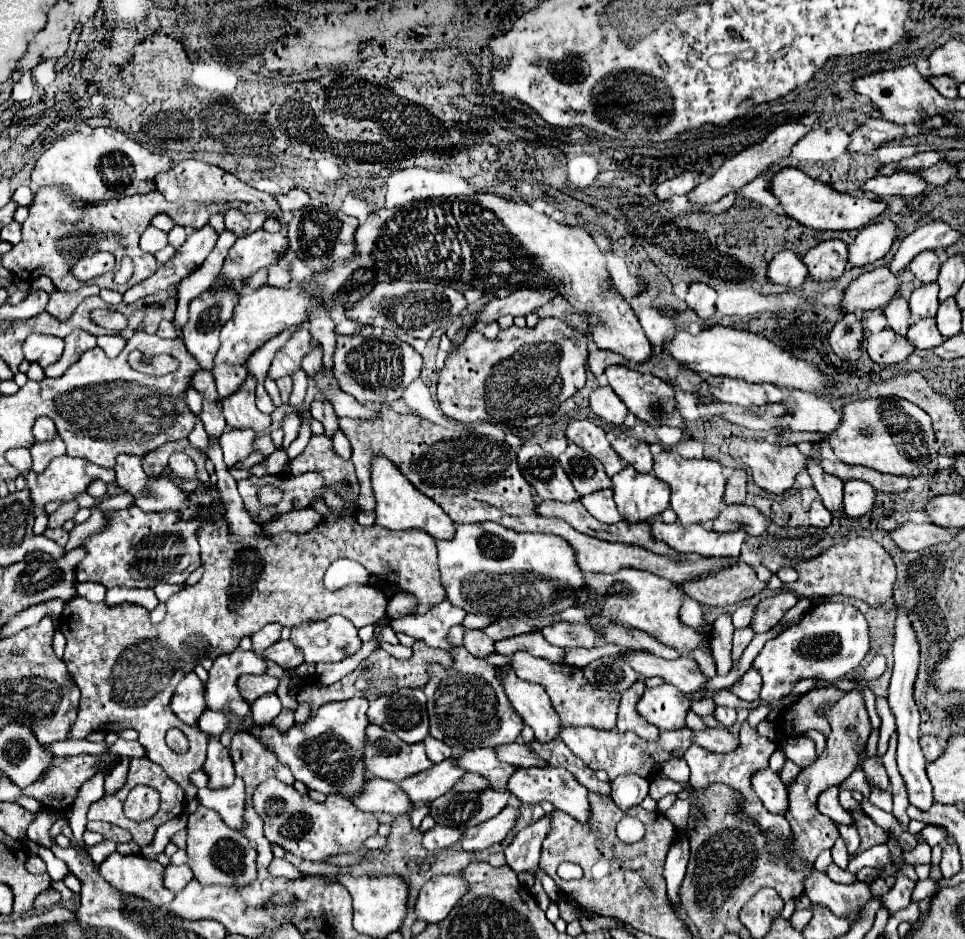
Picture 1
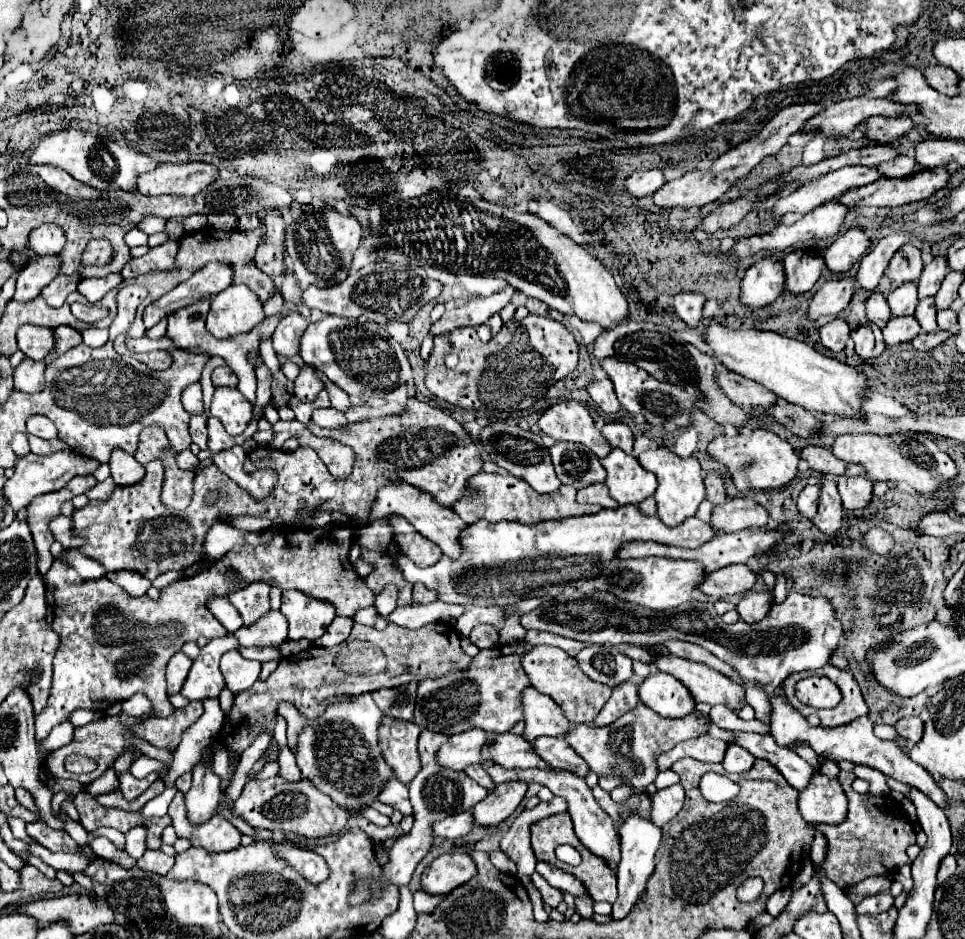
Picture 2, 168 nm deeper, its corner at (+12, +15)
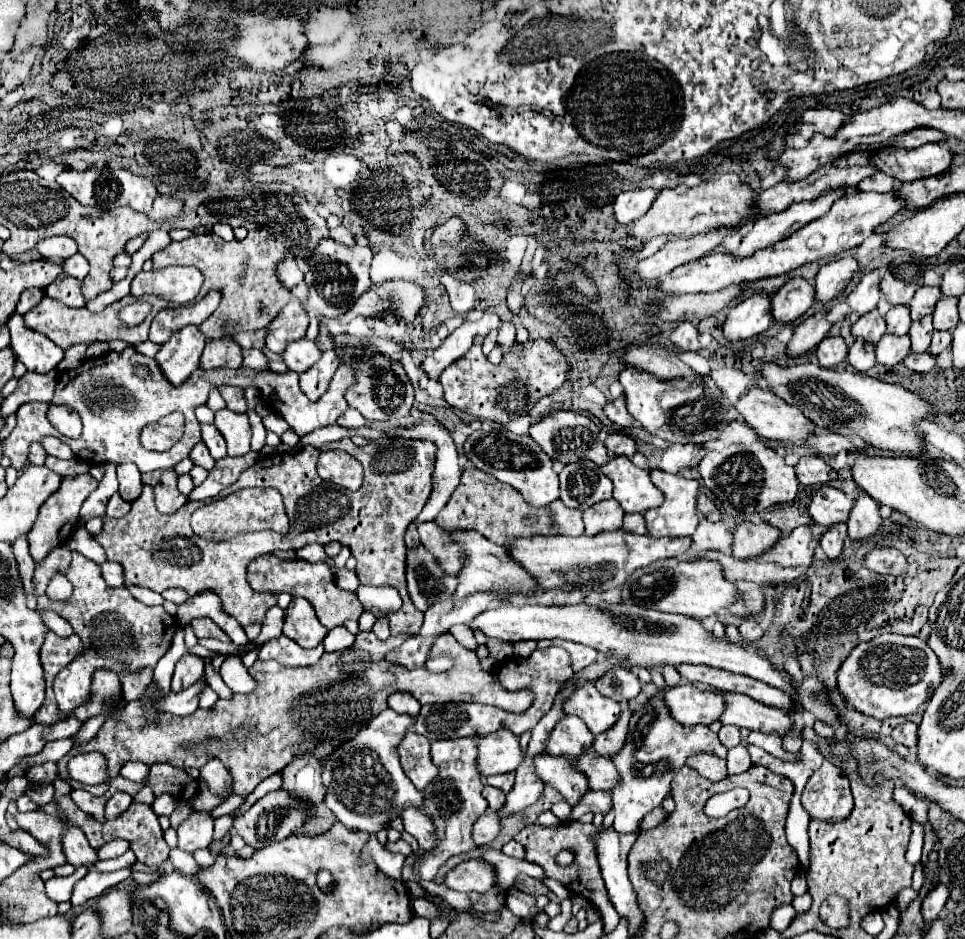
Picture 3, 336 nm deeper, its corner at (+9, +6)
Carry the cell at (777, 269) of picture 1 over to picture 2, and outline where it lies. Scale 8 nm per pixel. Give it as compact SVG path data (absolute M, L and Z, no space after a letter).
M762 259L746 271L740 283L740 301L750 309L762 309L774 303L782 291L784 291L782 263Z

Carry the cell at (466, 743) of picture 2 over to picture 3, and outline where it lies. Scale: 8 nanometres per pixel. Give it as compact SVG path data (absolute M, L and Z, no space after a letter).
M497 730L495 734L487 734L475 738L477 744L477 770L483 778L503 772L513 772L523 760L523 752L519 746L519 736Z

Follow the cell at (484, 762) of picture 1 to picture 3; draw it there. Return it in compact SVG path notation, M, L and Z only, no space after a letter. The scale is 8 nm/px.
M537 754L533 758L533 764L535 764L535 774L547 786L553 786L571 806L575 806L579 796L587 792L587 778L581 772L577 772L567 762L567 758Z

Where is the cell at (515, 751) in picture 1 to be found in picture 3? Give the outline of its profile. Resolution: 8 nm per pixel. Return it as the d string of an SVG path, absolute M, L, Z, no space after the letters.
M593 750L581 756L569 756L569 760L571 760L571 766L575 766L575 770L587 776L589 790L611 790L619 780L611 760L599 758L599 754L595 754Z

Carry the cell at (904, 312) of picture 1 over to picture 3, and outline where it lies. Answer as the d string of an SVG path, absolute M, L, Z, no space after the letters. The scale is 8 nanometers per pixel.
M871 310L867 314L863 314L853 326L851 326L851 334L857 340L865 340L865 342L879 342L881 336L887 332L887 324L883 322L883 316L879 314L879 310Z

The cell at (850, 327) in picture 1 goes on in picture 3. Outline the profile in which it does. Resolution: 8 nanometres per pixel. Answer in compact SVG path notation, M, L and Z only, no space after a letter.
M827 336L819 346L817 346L817 358L819 364L825 368L835 368L847 358L847 344L841 336Z

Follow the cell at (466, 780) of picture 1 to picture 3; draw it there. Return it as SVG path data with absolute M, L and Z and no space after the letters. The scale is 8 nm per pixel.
M483 786L483 798L489 802L489 808L491 810L499 810L501 806L503 806L503 802L505 802L505 794L501 792L501 790L495 790L493 786Z

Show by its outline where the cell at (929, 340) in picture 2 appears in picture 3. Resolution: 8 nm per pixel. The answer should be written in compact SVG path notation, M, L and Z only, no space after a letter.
M923 352L923 354L909 354L909 356L903 360L903 364L905 364L909 370L913 370L913 372L923 374L923 372L929 372L929 370L935 366L935 360L937 360L937 356L929 354L929 352Z

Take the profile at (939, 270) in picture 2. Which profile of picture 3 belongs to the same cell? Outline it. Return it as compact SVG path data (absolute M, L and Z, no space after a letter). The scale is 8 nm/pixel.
M921 286L915 292L915 298L911 300L911 318L921 320L927 314L933 314L937 300L941 298L941 288L939 286Z

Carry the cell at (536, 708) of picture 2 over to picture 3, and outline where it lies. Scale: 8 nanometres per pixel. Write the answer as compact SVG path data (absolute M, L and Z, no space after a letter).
M563 716L553 732L547 738L545 752L551 756L571 756L571 754L583 754L591 748L593 734L587 730L581 718L577 716Z

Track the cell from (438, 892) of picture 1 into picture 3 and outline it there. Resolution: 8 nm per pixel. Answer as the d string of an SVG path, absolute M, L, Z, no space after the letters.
M467 860L455 866L443 882L447 888L457 892L489 892L495 884L491 866L485 860Z

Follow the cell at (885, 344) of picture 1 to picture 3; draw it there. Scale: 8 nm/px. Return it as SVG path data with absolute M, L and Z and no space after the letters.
M857 340L851 348L849 348L849 364L857 370L857 372L867 372L869 368L875 366L875 344L871 342L863 342Z

